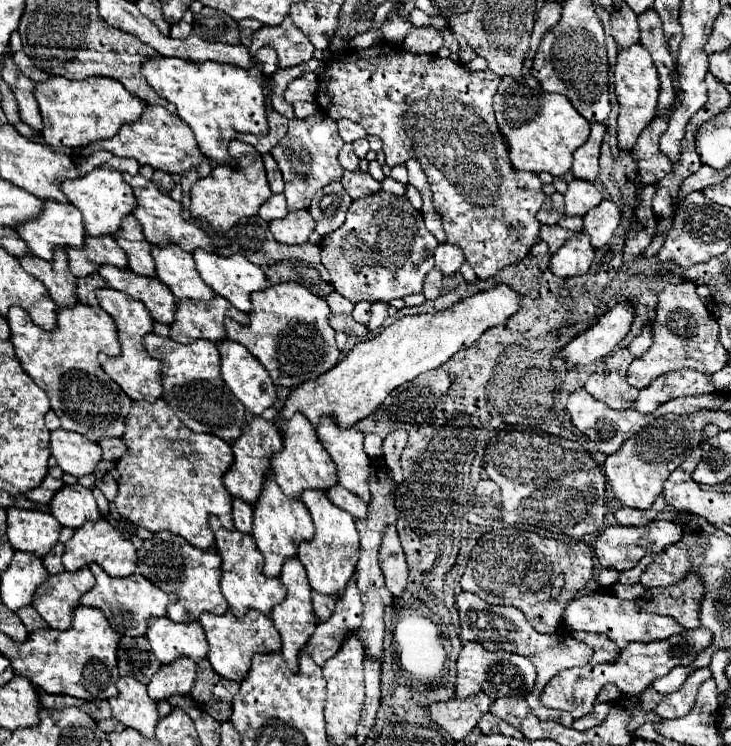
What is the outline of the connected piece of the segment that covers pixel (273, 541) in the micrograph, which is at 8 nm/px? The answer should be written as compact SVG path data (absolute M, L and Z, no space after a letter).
M272 475L264 477L262 493L260 493L258 501L252 505L252 509L254 509L252 537L256 541L256 547L264 555L264 575L266 577L278 577L284 559L298 553L298 543L304 539L312 539L314 527L312 527L310 513L302 501L286 497L280 491L280 487L274 483Z

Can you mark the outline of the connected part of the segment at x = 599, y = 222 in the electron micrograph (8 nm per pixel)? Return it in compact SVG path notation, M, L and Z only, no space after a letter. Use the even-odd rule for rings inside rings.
M604 199L600 205L584 215L584 231L590 235L594 247L602 247L610 241L620 225L620 209L612 199Z

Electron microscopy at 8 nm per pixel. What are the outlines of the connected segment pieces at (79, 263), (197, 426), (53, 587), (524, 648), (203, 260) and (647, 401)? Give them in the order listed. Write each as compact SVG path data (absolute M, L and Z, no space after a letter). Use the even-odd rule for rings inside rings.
M86 235L84 247L70 247L66 249L66 255L68 267L76 277L86 277L104 263L114 267L128 267L126 253L110 235Z
M146 333L144 345L146 351L162 363L162 397L174 415L178 415L186 427L198 433L214 433L228 443L234 441L240 435L240 427L248 419L248 413L220 377L220 355L216 343L210 343L208 339L196 339L184 345L170 337Z
M88 567L78 571L62 571L50 575L32 599L32 607L42 615L42 619L54 629L66 629L72 621L72 611L80 603L80 597L94 587L94 575Z
M462 591L458 597L456 597L456 607L458 607L458 613L460 613L460 625L462 625L462 633L460 633L460 639L462 641L476 641L480 643L486 651L514 651L518 655L524 655L528 657L534 667L536 667L536 685L532 689L532 701L530 703L530 709L532 713L538 717L538 719L544 719L544 721L556 721L564 727L572 727L572 721L574 717L566 711L556 711L556 709L546 709L538 703L538 695L542 693L542 687L560 671L564 669L570 669L570 667L582 667L588 663L590 659L590 647L586 647L584 643L578 643L574 641L568 633L538 633L534 631L534 627L530 627L528 619L522 615L522 611L518 607L510 607L510 605L502 605L502 607L490 607L488 603L482 603L482 599L478 599L474 593L468 593L468 591Z
M196 249L192 253L192 257L194 257L196 269L198 269L200 277L204 279L204 283L210 285L216 295L222 295L224 299L228 299L240 311L248 313L250 311L250 293L260 291L268 285L268 279L264 277L264 271L258 265L246 261L242 255L222 257L222 255L216 255L216 253L206 253L202 249Z
M678 371L676 375L666 375L666 379L656 379L650 387L642 389L634 409L640 413L652 413L662 403L676 397L698 397L706 395L710 385L710 375L698 375L696 371Z

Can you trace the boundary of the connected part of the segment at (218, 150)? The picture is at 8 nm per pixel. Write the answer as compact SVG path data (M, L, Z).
M152 57L144 59L142 75L152 85L152 89L176 105L178 117L192 129L200 151L216 163L230 161L228 143L234 135L240 133L260 133L268 131L266 123L266 109L264 101L266 95L262 93L264 73L262 65L254 65L250 69L234 67L230 63L216 63L204 61L194 63L188 59L174 59L174 57Z

